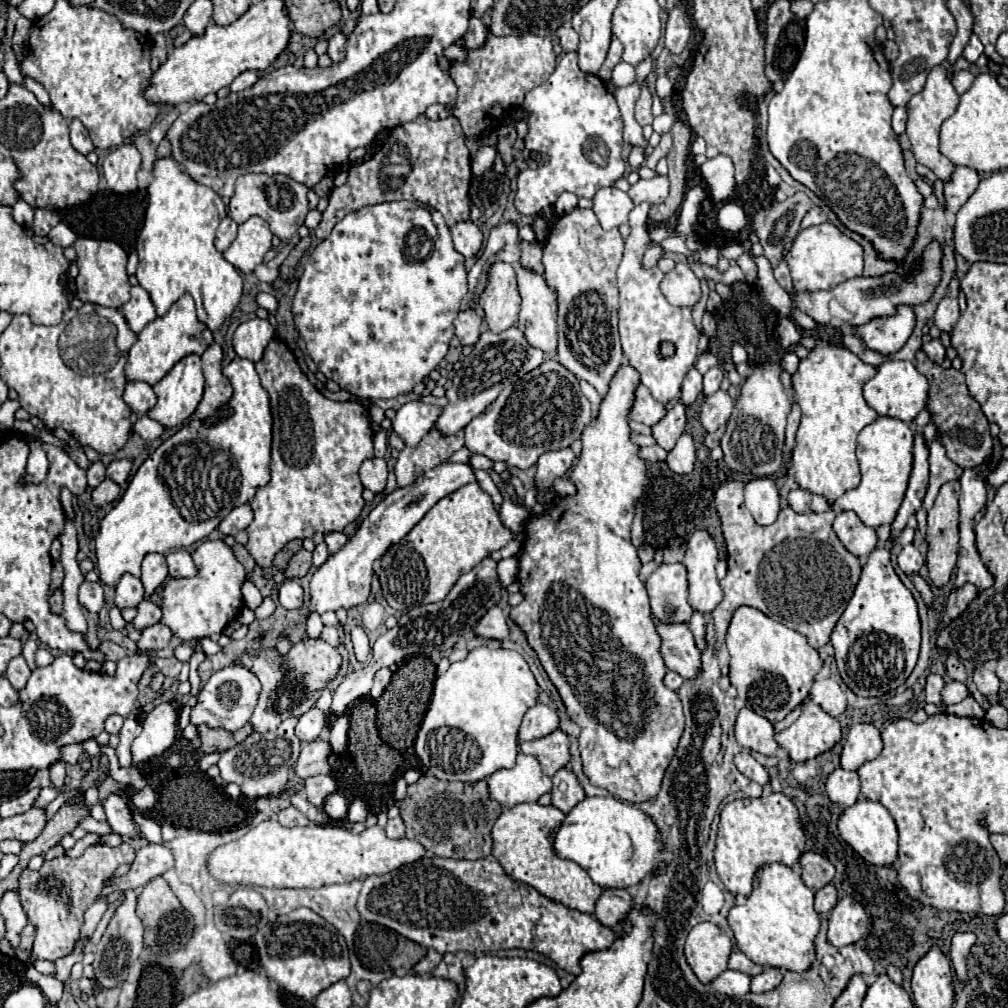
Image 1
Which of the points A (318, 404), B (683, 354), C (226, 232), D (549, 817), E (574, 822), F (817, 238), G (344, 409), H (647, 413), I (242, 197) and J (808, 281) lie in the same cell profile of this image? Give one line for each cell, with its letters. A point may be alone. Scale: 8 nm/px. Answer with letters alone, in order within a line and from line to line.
A G
B
C
D
E
F J
H
I

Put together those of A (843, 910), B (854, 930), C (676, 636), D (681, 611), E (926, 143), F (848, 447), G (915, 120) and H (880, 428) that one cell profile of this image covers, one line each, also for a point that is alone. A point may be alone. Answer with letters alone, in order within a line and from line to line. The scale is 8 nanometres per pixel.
A B
C
D
E G
F
H

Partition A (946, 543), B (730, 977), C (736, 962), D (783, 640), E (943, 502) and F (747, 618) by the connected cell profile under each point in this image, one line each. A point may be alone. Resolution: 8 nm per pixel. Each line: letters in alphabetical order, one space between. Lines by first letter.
A E
B
C
D F

